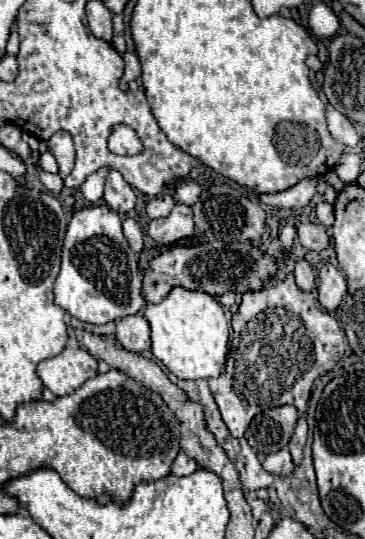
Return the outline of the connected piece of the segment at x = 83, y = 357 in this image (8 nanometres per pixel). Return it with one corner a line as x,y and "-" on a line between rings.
66,347
60,355
40,361
36,373
54,395
70,395
82,383
96,377
96,369
98,363
88,351

